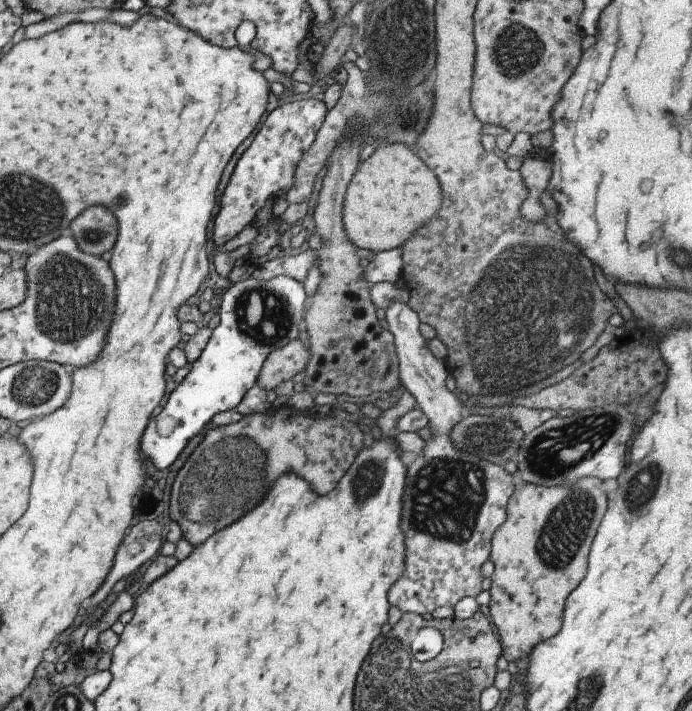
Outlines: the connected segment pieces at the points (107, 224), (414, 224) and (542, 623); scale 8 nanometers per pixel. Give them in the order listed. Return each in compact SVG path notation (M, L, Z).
M90 206L78 214L70 224L72 236L82 252L102 256L116 244L118 224L110 210L104 206Z
M384 143L358 165L345 192L343 225L357 248L384 252L403 244L439 212L441 186L425 162L404 143Z
M585 476L576 479L571 485L556 485L546 486L537 485L532 483L524 484L523 488L515 488L515 491L511 494L509 501L507 502L507 517L506 520L494 531L491 538L491 551L489 559L494 564L494 572L491 575L492 584L489 589L490 600L488 608L490 608L490 618L494 622L494 626L498 628L500 638L502 638L503 652L507 661L515 662L522 656L528 656L530 651L533 651L534 646L539 642L545 641L550 637L553 637L558 630L560 630L560 624L562 624L562 610L564 610L564 602L568 598L568 594L578 586L578 582L582 582L584 574L586 574L586 566L588 566L588 550L590 550L590 544L596 536L596 530L604 518L604 512L606 512L606 494L602 490L602 481L598 480L595 476Z

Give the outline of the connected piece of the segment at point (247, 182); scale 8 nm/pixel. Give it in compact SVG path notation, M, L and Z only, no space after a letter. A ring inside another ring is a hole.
M313 98L300 102L288 101L270 111L262 128L236 162L234 172L220 198L220 212L214 220L212 232L212 242L217 247L232 240L246 228L246 224L252 224L256 214L266 206L268 198L274 201L280 190L291 189L296 167L304 153L310 150L327 112L324 101Z

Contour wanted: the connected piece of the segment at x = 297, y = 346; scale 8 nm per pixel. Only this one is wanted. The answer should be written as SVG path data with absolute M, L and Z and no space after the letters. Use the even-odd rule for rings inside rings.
M299 338L293 340L268 355L256 385L265 391L275 389L280 382L290 380L295 374L304 370L308 361L308 345L300 342Z

